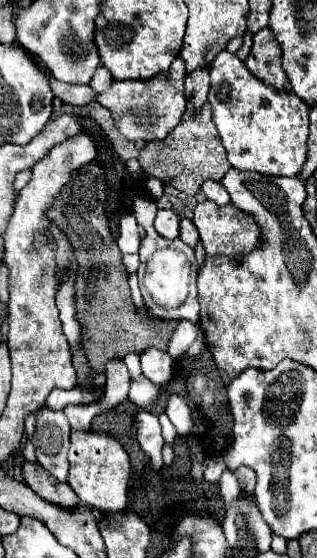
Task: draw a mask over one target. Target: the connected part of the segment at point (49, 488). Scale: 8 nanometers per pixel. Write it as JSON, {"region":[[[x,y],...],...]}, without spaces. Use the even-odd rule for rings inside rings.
{"region":[[[25,461],[21,467],[21,473],[23,473],[25,485],[29,485],[45,501],[57,503],[63,507],[73,507],[79,503],[73,489],[69,489],[67,483],[57,481],[51,473],[45,473],[45,469],[41,469],[37,461]]]}

